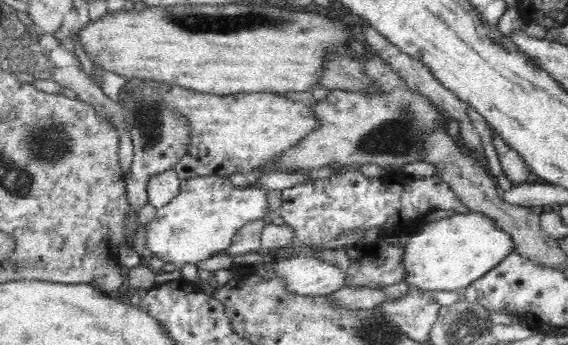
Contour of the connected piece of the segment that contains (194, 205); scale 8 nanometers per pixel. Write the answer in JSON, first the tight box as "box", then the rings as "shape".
{"box":[145,175,270,264],"shape":[[[217,175],[200,176],[181,182],[176,198],[157,209],[154,219],[146,224],[145,246],[156,258],[175,264],[196,264],[227,250],[236,233],[247,222],[270,215],[266,190],[259,185],[233,185],[228,178]]]}

